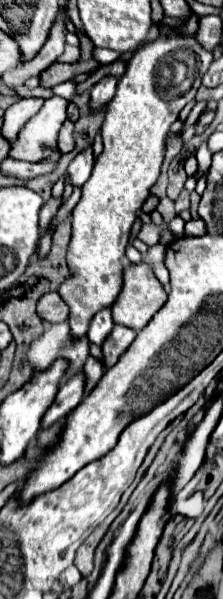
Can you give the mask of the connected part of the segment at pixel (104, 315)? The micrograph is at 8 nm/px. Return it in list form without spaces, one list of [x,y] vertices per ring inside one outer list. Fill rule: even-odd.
[[[104,308],[90,322],[88,340],[96,346],[102,346],[104,338],[108,338],[108,332],[112,332],[112,328],[114,328],[114,320],[112,320],[112,314],[110,314],[110,308]]]

